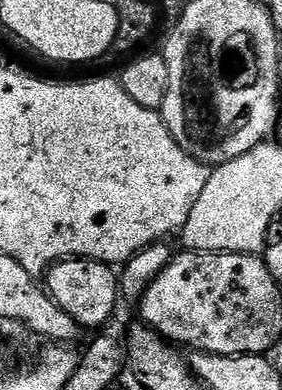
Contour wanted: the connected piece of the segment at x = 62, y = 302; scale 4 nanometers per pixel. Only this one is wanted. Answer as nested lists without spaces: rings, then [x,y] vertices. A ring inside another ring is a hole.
[[[73,258],[71,260],[57,260],[46,273],[46,291],[54,303],[81,329],[103,329],[104,325],[113,319],[116,312],[116,303],[121,303],[120,282],[113,265],[103,264],[97,260]],[[113,272],[113,273],[112,273]]]

